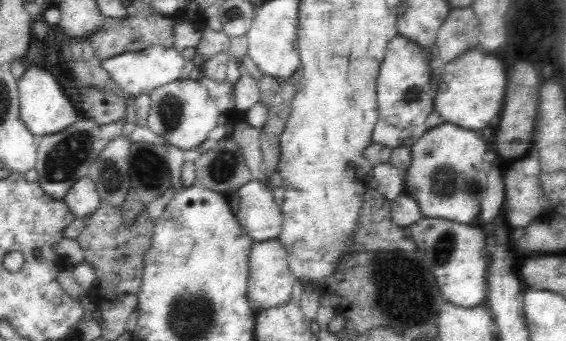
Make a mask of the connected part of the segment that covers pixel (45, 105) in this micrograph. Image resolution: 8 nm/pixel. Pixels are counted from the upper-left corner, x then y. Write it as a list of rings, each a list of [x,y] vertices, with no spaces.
[[[34,63],[26,64],[22,75],[16,80],[16,85],[19,92],[20,118],[34,135],[58,133],[81,116],[79,106],[70,101],[58,79],[45,67]]]

